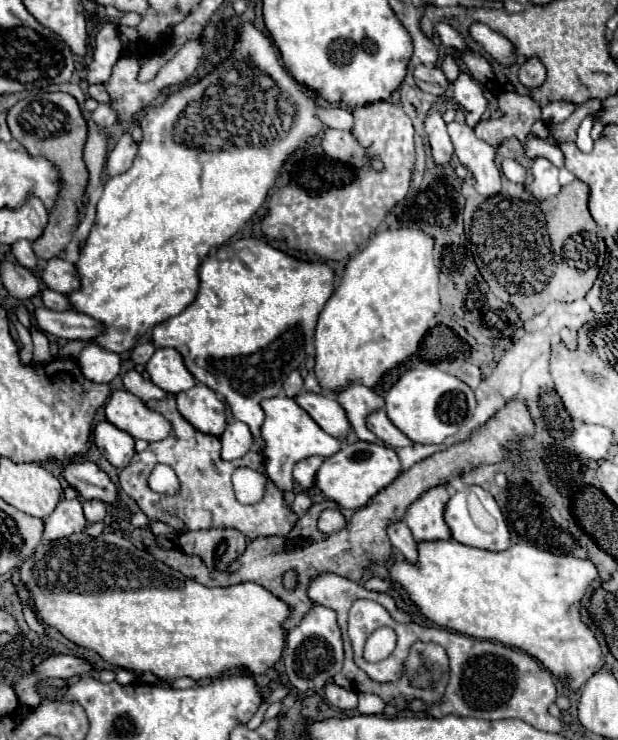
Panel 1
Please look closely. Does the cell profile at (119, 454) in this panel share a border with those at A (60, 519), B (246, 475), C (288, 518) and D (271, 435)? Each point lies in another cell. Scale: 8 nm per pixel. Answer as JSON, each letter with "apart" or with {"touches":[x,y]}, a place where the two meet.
{"A":"apart","B":"apart","C":{"touches":[130,462]},"D":"apart"}

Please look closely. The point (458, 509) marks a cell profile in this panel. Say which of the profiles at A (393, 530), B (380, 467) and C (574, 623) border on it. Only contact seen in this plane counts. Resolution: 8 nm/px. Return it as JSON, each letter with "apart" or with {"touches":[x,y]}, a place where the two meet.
{"A":"apart","B":"apart","C":{"touches":[478,547]}}

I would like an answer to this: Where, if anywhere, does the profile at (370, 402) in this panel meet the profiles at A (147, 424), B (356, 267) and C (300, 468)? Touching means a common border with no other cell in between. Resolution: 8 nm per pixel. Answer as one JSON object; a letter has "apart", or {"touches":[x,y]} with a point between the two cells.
{"A":"apart","B":{"touches":[354,382]},"C":"apart"}

